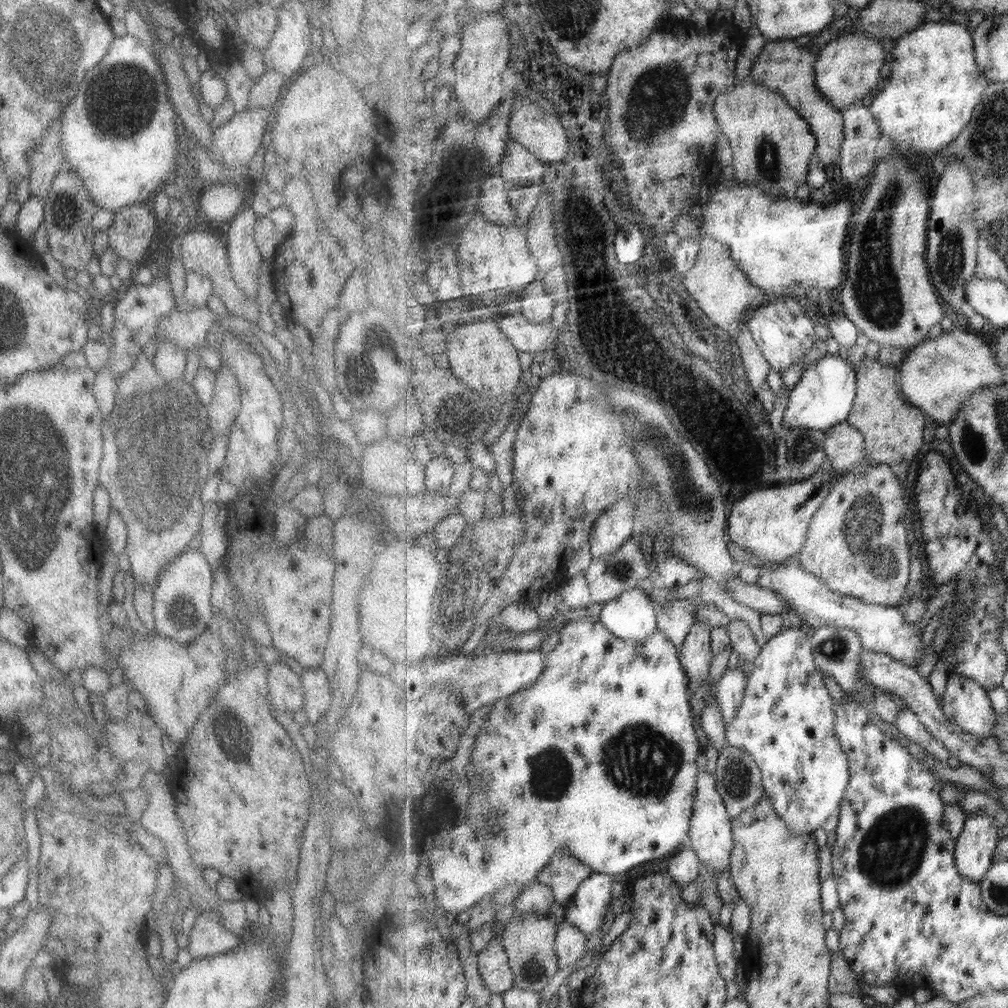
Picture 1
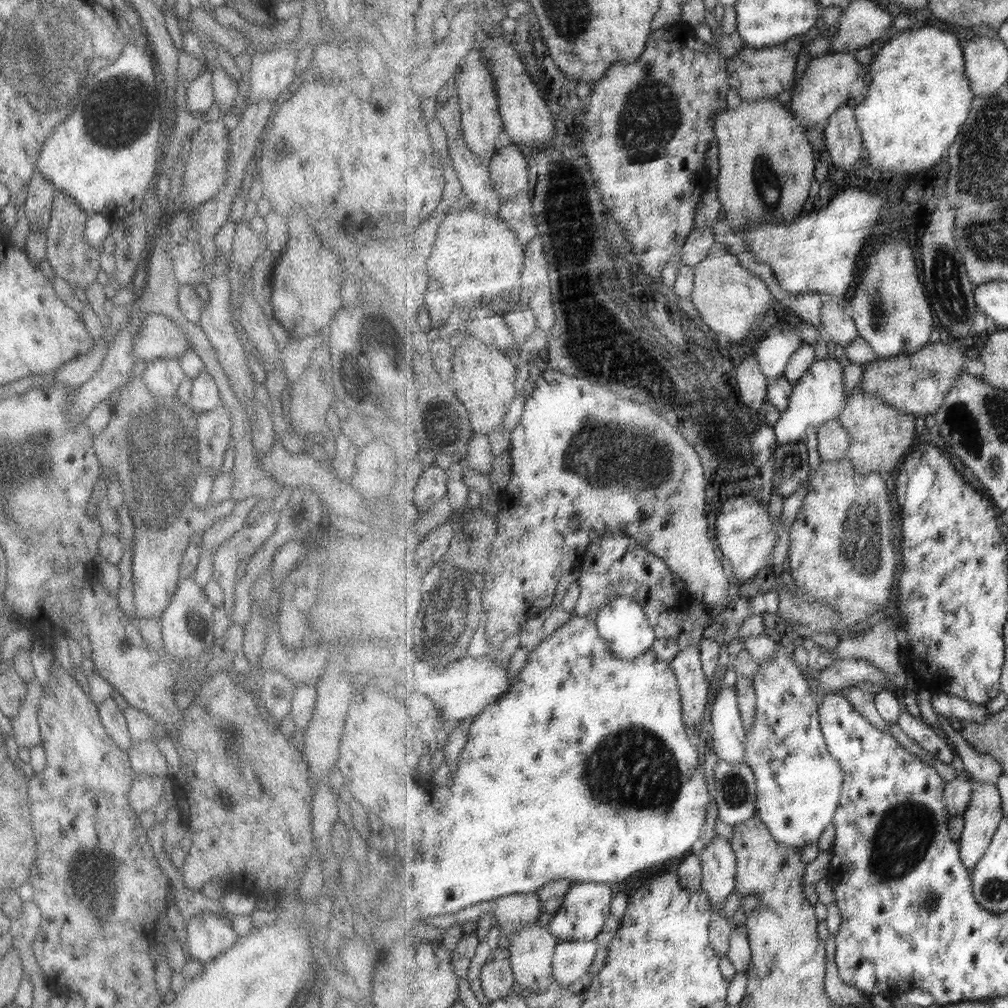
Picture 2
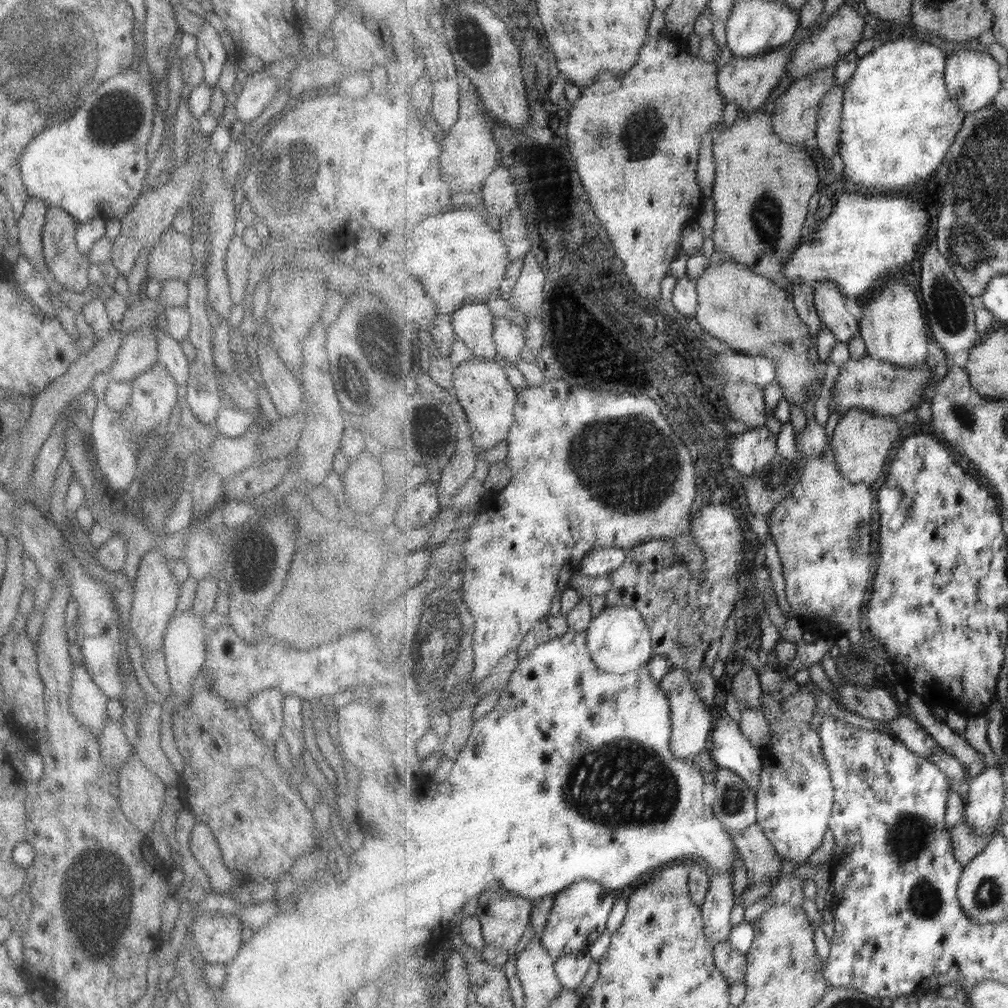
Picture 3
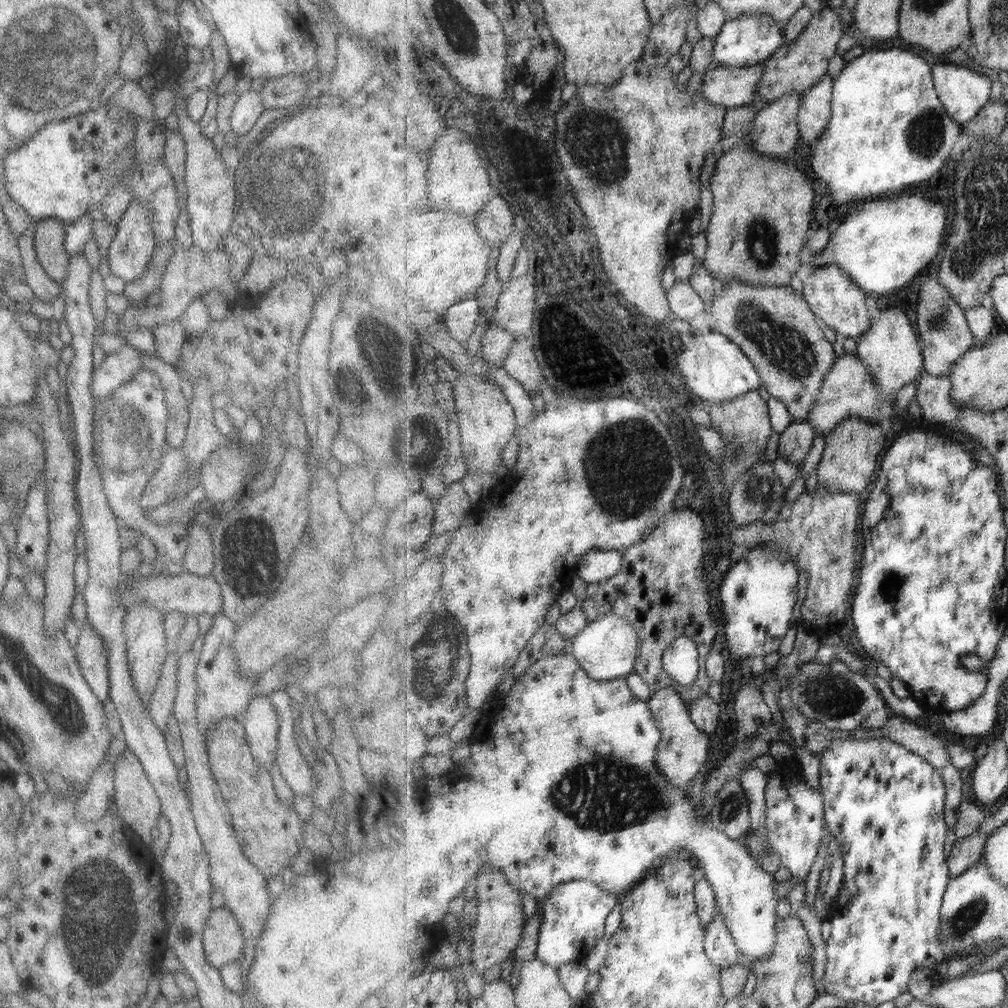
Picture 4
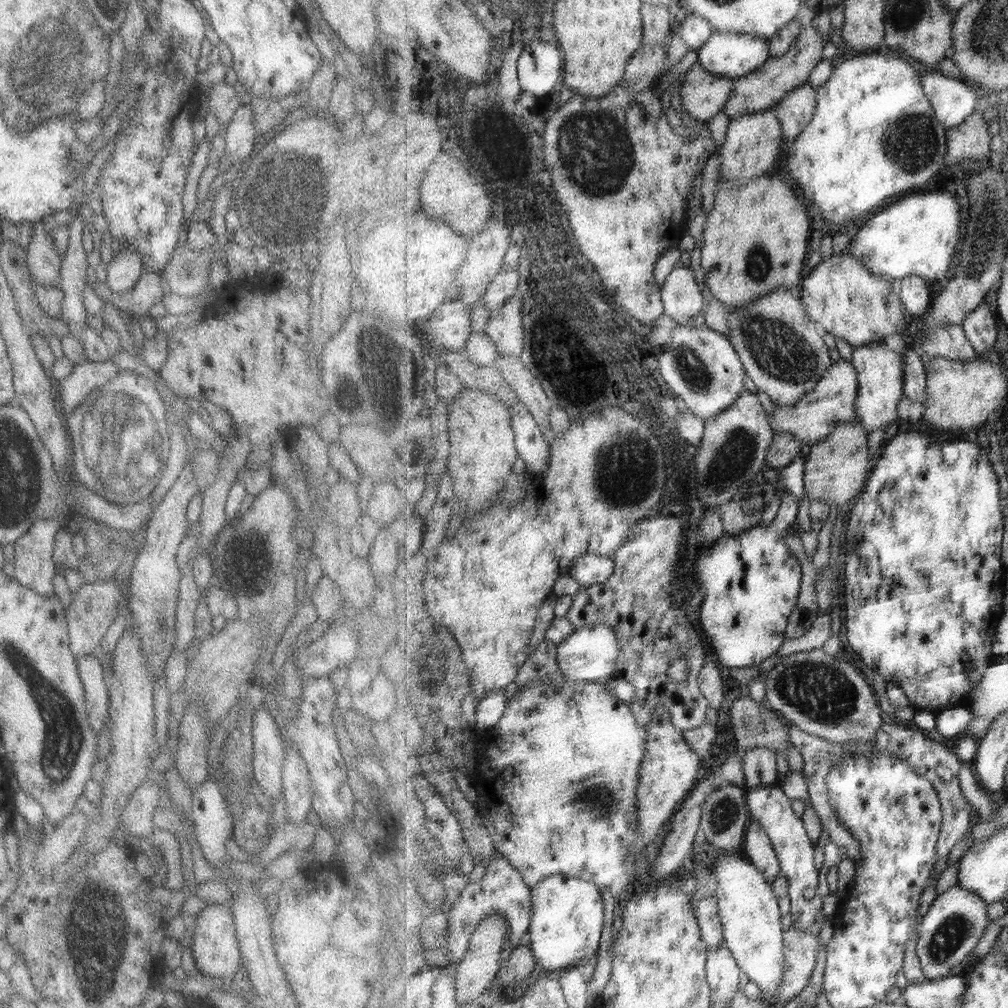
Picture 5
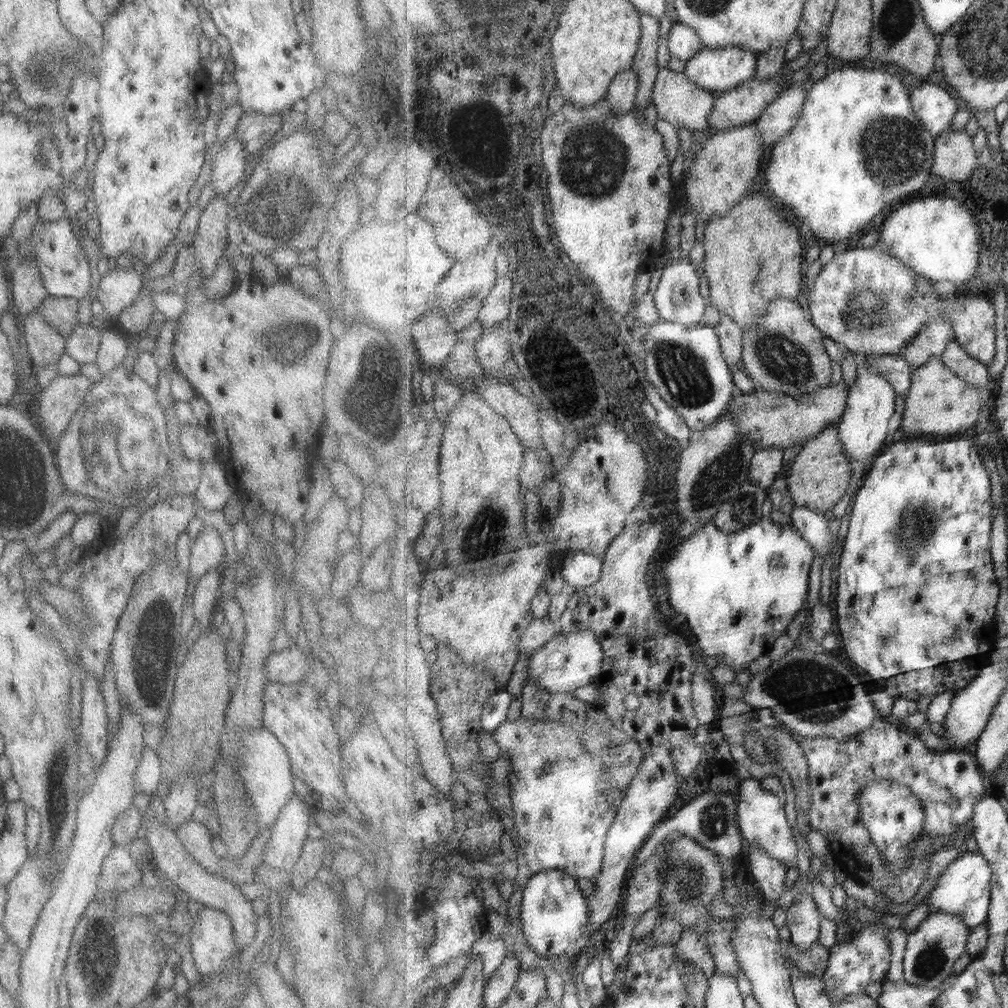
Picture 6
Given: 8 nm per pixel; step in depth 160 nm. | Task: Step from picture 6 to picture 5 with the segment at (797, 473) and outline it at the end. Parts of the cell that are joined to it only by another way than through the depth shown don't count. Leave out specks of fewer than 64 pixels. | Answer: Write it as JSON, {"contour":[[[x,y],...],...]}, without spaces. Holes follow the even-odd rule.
{"contour":[[[843,422],[830,436],[810,447],[804,462],[804,488],[809,500],[817,500],[833,506],[849,506],[849,500],[860,496],[866,488],[867,472],[851,472],[851,464],[867,462],[868,432],[857,423]]]}

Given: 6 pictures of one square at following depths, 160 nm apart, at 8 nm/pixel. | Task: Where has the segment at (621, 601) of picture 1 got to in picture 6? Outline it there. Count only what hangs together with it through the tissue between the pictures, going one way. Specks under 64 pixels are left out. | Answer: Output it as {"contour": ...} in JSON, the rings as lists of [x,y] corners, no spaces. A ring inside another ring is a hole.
{"contour":[[[595,631],[561,633],[555,635],[549,642],[546,642],[541,648],[538,648],[528,660],[527,679],[534,678],[534,682],[542,688],[546,688],[551,694],[571,694],[579,687],[593,684],[591,680],[597,680],[601,677],[602,662],[604,659],[604,650],[601,639],[595,634]]]}

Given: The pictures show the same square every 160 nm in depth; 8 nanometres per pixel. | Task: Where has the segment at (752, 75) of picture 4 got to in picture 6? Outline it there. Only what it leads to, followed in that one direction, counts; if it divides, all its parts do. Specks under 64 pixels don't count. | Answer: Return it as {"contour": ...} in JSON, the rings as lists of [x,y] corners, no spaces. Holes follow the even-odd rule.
{"contour":[[[666,66],[659,71],[657,82],[652,94],[652,102],[656,107],[658,116],[664,119],[673,127],[680,129],[687,128],[693,131],[710,132],[710,114],[714,109],[714,102],[719,94],[705,90],[698,84],[690,81],[690,78],[683,72],[675,73]]]}

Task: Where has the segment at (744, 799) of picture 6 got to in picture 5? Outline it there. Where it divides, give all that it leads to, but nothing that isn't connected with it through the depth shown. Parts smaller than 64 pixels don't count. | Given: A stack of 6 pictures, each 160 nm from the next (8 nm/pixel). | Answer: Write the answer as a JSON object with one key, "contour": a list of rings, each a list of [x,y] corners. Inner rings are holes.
{"contour":[[[778,784],[762,785],[747,788],[746,802],[750,811],[751,820],[755,819],[761,829],[769,835],[780,861],[782,875],[789,881],[788,895],[791,897],[791,921],[795,929],[815,927],[815,920],[821,914],[824,897],[819,892],[819,868],[815,857],[817,846],[811,843],[811,838],[803,826],[801,817],[795,815],[793,801]]]}

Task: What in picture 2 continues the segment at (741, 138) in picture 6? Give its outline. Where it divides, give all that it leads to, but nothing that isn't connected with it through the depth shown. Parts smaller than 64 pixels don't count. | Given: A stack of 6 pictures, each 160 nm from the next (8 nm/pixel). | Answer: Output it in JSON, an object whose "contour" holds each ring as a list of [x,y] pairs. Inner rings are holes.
{"contour":[[[855,51],[829,52],[812,59],[791,92],[789,109],[794,113],[794,117],[801,121],[805,128],[827,128],[830,116],[835,114],[841,105],[851,104],[853,84],[855,80],[859,80],[861,72],[867,74],[865,67],[855,59]]]}

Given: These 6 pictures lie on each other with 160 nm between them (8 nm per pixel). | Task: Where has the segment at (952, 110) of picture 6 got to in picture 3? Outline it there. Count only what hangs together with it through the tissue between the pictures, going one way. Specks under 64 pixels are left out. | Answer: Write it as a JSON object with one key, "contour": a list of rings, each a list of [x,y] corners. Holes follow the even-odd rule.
{"contour":[[[975,49],[959,50],[957,54],[949,56],[951,62],[947,62],[947,86],[951,86],[952,100],[957,102],[966,114],[981,111],[985,106],[991,105],[998,92],[1002,89],[1003,82],[1001,82],[1001,76],[999,76],[1001,66],[993,56],[989,55],[990,53],[991,51],[989,50],[988,54],[979,54],[979,51],[975,51]]]}

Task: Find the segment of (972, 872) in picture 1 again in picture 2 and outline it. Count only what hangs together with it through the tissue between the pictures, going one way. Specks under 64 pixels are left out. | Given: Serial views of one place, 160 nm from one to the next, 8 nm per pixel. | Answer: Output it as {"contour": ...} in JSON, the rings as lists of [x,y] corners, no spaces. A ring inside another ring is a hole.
{"contour":[[[972,775],[971,781],[973,783],[973,798],[971,798],[971,804],[962,817],[965,820],[965,827],[961,840],[958,841],[963,863],[970,871],[978,866],[990,849],[990,844],[995,840],[999,826],[1002,825],[1004,814],[1002,795],[996,784],[975,781]]]}

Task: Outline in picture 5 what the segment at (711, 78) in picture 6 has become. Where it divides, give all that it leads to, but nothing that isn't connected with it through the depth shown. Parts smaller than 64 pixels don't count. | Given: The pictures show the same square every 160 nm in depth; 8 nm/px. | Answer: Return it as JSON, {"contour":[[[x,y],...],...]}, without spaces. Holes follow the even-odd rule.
{"contour":[[[716,31],[697,55],[697,61],[705,70],[735,80],[753,73],[771,58],[766,38]]]}

